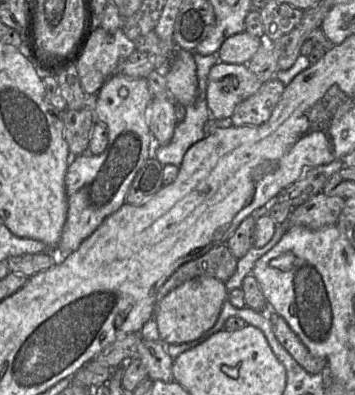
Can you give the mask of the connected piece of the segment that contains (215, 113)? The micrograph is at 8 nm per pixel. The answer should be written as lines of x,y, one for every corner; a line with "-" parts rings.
217,63
207,80
206,101
210,116
216,120
232,117
235,108
262,85
246,65

